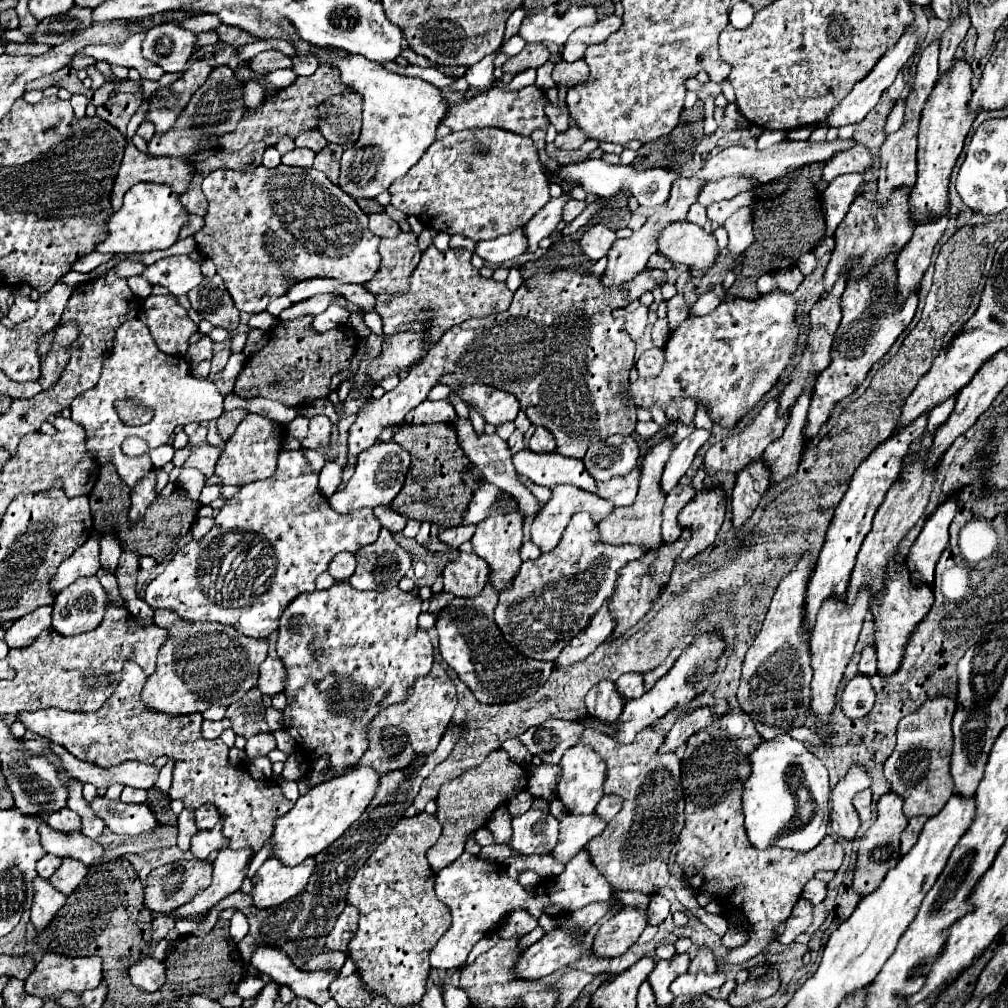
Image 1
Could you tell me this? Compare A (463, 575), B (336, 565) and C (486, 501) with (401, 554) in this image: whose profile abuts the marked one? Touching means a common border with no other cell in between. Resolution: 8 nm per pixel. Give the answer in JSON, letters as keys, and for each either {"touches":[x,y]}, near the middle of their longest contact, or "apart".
{"A":"apart","B":{"touches":[354,570]},"C":"apart"}

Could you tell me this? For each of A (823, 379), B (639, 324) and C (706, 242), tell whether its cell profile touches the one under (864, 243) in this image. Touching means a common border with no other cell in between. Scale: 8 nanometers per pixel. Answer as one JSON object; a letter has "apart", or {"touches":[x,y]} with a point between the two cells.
{"A":{"touches":[875,262]},"B":"apart","C":"apart"}

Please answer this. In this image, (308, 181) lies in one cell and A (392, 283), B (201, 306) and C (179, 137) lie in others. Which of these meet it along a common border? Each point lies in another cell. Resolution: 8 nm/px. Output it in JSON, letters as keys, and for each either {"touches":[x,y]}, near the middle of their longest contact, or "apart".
{"A":{"touches":[379,264]},"B":{"touches":[228,292]},"C":{"touches":[217,169]}}

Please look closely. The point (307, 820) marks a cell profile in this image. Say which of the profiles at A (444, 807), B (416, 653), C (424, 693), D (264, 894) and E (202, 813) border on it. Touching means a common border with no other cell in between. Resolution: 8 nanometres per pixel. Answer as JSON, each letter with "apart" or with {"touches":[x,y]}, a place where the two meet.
{"A":"apart","B":{"touches":[345,771]},"C":{"touches":[372,767]},"D":{"touches":[290,865]},"E":"apart"}

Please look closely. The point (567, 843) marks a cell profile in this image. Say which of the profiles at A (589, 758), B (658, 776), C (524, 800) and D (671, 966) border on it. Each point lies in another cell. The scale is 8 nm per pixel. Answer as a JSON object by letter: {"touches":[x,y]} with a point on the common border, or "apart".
{"A":{"touches":[580,814]},"B":{"touches":[596,835]},"C":"apart","D":"apart"}

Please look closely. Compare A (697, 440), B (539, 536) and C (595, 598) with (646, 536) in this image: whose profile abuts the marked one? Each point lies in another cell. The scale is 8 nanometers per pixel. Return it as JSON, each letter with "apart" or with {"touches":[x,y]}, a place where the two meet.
{"A":{"touches":[663,470]},"B":{"touches":[606,515]},"C":{"touches":[618,543]}}

